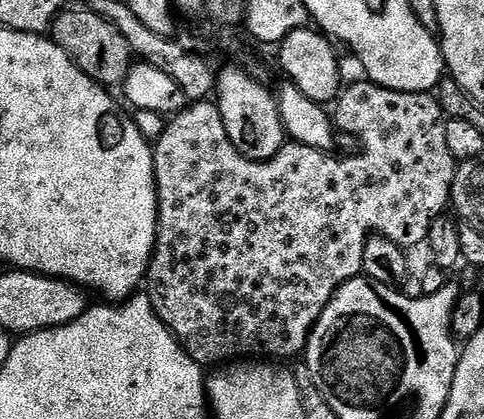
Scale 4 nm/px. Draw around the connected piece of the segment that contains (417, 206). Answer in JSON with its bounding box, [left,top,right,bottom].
[145,82,457,365]

